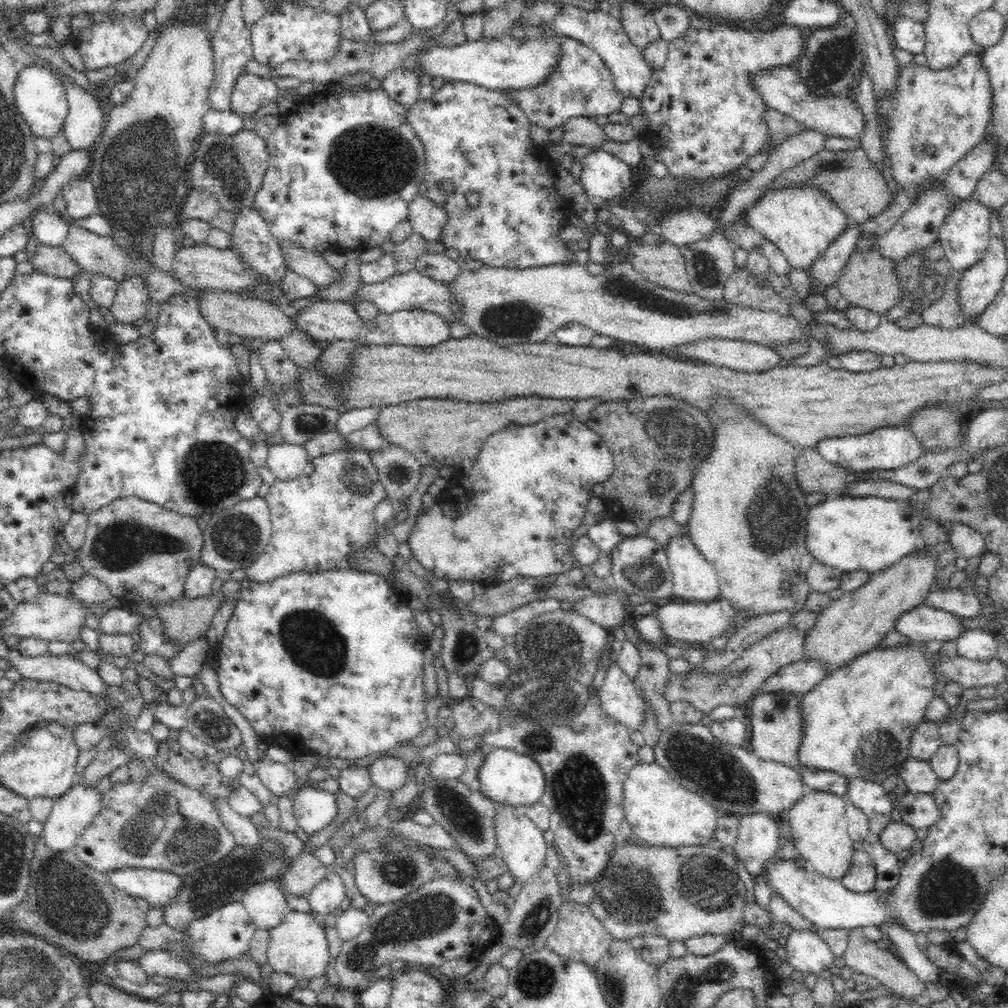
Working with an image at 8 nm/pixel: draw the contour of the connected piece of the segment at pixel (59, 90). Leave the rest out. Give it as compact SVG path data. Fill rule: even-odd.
M29 65L22 69L14 82L15 105L30 127L30 131L38 138L51 140L63 130L68 112L68 99L62 81L50 70L37 65Z

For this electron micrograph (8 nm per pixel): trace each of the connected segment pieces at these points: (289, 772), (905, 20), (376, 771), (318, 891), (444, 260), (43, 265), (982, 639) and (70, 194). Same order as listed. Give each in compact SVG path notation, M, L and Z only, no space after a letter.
M264 755L254 766L262 784L278 799L282 799L296 784L296 773L289 765L272 760L268 755Z
M903 16L890 23L891 29L894 29L894 32L891 32L891 41L896 43L896 47L914 55L923 52L926 44L926 31L922 22Z
M380 756L368 766L368 769L373 788L377 791L398 790L408 776L408 767L400 757Z
M329 867L326 878L306 895L310 914L314 911L324 918L327 914L339 913L348 904L347 894L342 878Z
M422 252L414 264L414 268L424 276L429 276L434 280L448 283L462 271L461 261L446 257L443 252L429 253Z
M39 243L36 252L29 260L34 271L40 271L50 276L72 279L73 276L83 271L60 246Z
M966 629L956 638L957 653L973 661L987 661L997 656L995 634L984 629Z
M87 177L66 182L66 186L62 188L62 195L66 199L64 215L68 220L80 221L88 215L93 215L98 208L92 181Z

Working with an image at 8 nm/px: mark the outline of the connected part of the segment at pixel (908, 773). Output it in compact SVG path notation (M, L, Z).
M912 756L902 762L898 774L903 778L908 791L920 794L932 794L941 781L929 761Z

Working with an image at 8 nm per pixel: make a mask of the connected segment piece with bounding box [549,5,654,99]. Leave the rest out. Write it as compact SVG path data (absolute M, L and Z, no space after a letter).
M566 5L549 22L549 26L555 34L574 38L584 46L594 49L602 57L604 63L608 65L616 88L623 97L639 99L642 96L654 70L645 61L643 51L629 39L618 19L612 17L609 13L600 11L600 9L586 11L579 8L578 5Z

